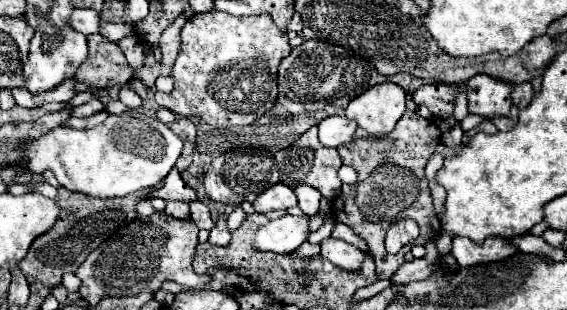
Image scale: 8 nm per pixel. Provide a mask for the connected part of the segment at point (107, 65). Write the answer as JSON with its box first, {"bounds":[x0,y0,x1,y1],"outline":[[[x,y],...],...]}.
{"bounds":[77,34,133,88],"outline":[[[93,34],[89,40],[89,60],[81,64],[77,80],[87,82],[91,88],[105,88],[109,84],[125,84],[133,78],[133,68],[127,62],[119,44],[107,40],[101,34]]]}

